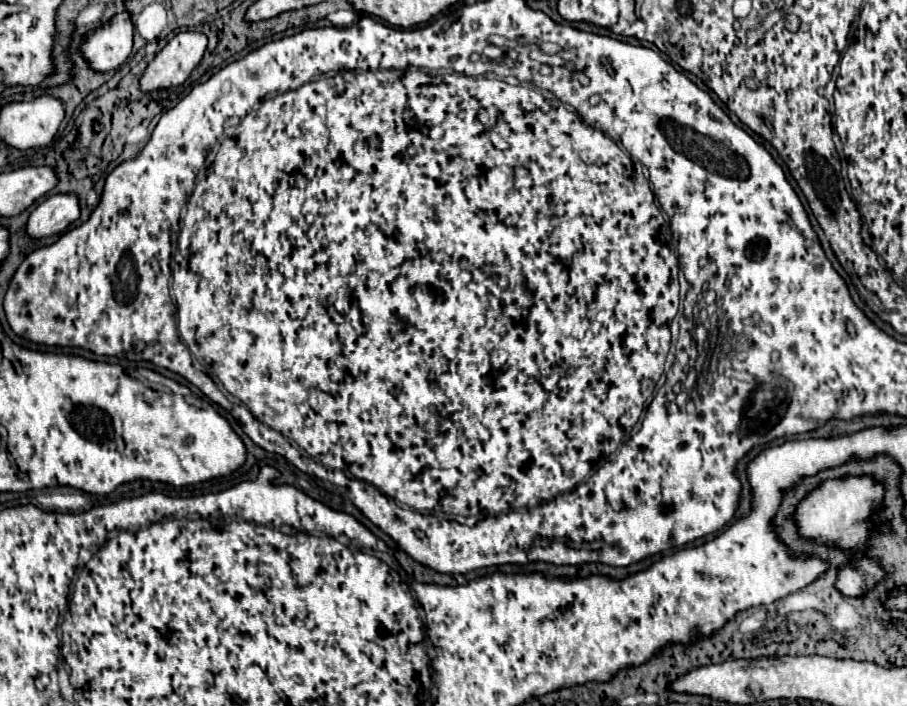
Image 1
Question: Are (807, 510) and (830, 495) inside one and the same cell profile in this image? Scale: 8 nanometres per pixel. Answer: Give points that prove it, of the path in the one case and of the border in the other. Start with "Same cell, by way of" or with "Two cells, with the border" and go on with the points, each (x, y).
Same cell, by way of (821, 508)

